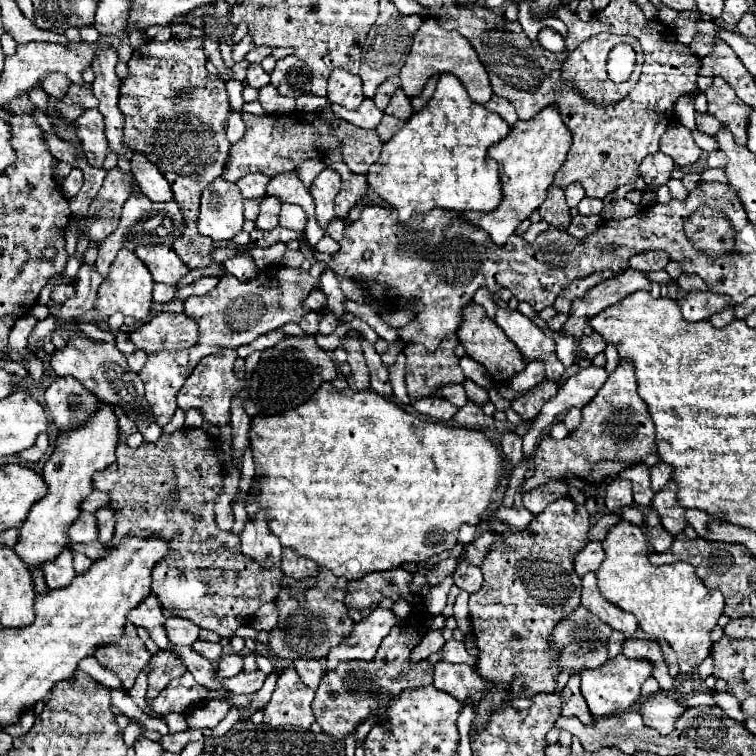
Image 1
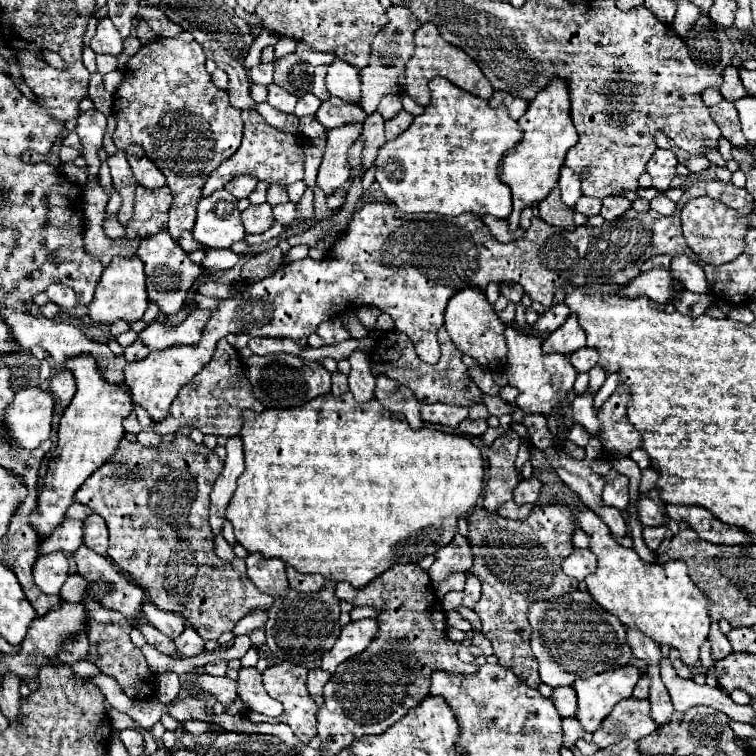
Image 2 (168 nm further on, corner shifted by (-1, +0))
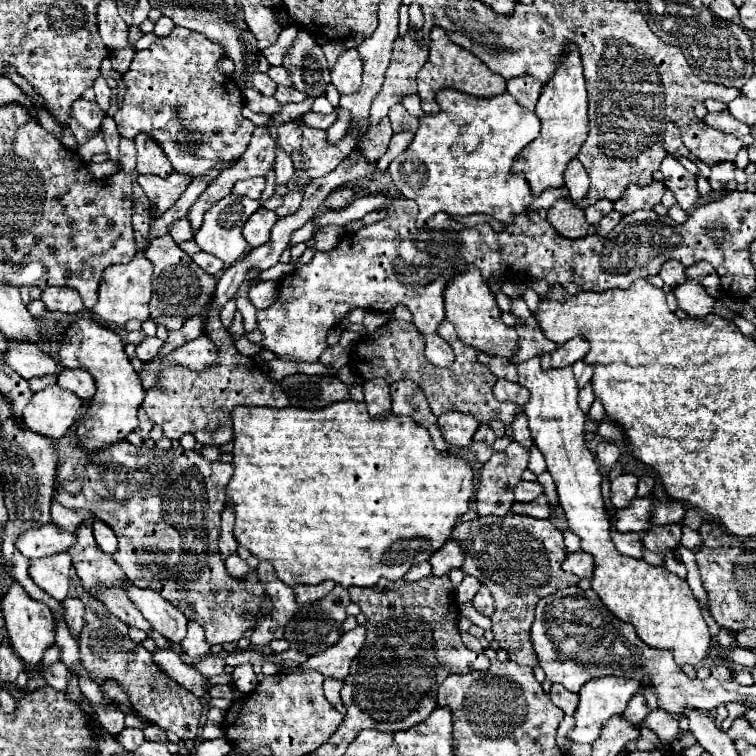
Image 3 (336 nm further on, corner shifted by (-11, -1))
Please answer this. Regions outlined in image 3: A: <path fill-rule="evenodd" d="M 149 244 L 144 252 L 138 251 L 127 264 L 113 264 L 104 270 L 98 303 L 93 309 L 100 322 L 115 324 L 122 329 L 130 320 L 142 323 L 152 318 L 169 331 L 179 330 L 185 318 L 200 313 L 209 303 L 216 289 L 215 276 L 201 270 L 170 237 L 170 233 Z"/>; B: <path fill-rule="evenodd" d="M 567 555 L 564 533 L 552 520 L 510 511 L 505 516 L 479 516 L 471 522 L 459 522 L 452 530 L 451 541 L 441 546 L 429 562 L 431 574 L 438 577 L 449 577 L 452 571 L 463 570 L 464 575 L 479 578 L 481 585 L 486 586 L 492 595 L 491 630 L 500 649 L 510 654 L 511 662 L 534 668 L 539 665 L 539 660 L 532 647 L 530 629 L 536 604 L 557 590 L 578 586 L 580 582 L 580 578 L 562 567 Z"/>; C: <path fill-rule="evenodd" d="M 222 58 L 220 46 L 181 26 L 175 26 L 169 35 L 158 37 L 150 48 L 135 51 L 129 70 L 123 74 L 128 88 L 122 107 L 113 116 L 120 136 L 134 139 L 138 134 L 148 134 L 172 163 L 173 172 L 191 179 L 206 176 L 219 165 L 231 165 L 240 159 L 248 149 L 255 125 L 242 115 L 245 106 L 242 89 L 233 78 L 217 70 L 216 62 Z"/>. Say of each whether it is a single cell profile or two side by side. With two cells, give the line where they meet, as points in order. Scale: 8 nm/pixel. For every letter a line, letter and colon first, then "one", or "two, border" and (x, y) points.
A: two, border (144, 252), (145, 257), (152, 264), (152, 292), (148, 302), (149, 315), (151, 317)
B: two, border (452, 539), (459, 543), (465, 555), (461, 569)
C: one

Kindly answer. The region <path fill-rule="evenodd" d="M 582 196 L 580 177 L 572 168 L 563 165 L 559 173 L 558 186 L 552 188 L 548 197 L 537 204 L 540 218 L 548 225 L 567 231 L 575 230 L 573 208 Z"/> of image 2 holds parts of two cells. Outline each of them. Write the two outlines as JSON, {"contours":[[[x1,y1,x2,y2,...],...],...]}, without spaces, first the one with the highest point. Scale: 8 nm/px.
{"contours":[[[565,165,560,169,557,187,560,188,561,199,568,208,574,208,578,199,583,196,580,177,572,168]],[[552,188,548,197,537,204,540,209,540,218,548,225,555,226,567,231,575,230,573,208,568,208,561,199,560,188]]]}

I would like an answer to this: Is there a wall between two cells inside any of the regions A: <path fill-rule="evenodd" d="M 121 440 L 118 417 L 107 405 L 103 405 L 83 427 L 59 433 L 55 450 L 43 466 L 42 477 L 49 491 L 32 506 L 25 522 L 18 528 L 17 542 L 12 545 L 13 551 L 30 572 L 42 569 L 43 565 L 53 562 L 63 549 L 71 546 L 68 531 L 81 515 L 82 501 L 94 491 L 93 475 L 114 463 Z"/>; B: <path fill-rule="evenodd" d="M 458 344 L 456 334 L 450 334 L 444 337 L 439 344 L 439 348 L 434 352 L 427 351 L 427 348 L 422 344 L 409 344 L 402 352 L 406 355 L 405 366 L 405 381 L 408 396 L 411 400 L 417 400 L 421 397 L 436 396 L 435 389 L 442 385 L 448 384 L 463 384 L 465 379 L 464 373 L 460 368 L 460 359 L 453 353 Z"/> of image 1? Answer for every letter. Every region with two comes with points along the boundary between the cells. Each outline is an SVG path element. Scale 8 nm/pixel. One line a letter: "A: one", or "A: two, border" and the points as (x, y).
A: one
B: one

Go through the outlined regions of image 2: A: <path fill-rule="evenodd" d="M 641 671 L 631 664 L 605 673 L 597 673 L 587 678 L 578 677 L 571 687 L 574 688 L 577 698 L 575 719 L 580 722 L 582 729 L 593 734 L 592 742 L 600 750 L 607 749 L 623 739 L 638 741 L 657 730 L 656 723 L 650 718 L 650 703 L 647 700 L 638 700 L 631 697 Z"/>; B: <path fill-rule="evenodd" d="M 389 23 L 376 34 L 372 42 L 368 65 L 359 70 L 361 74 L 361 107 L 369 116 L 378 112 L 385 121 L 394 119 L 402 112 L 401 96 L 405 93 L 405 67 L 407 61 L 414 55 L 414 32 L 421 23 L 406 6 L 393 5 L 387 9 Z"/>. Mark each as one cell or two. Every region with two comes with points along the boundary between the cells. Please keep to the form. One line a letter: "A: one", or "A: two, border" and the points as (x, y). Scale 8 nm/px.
A: two, border (630, 697), (620, 700), (600, 722), (593, 734)
B: two, border (401, 95), (396, 93), (386, 94), (377, 104), (377, 111)

